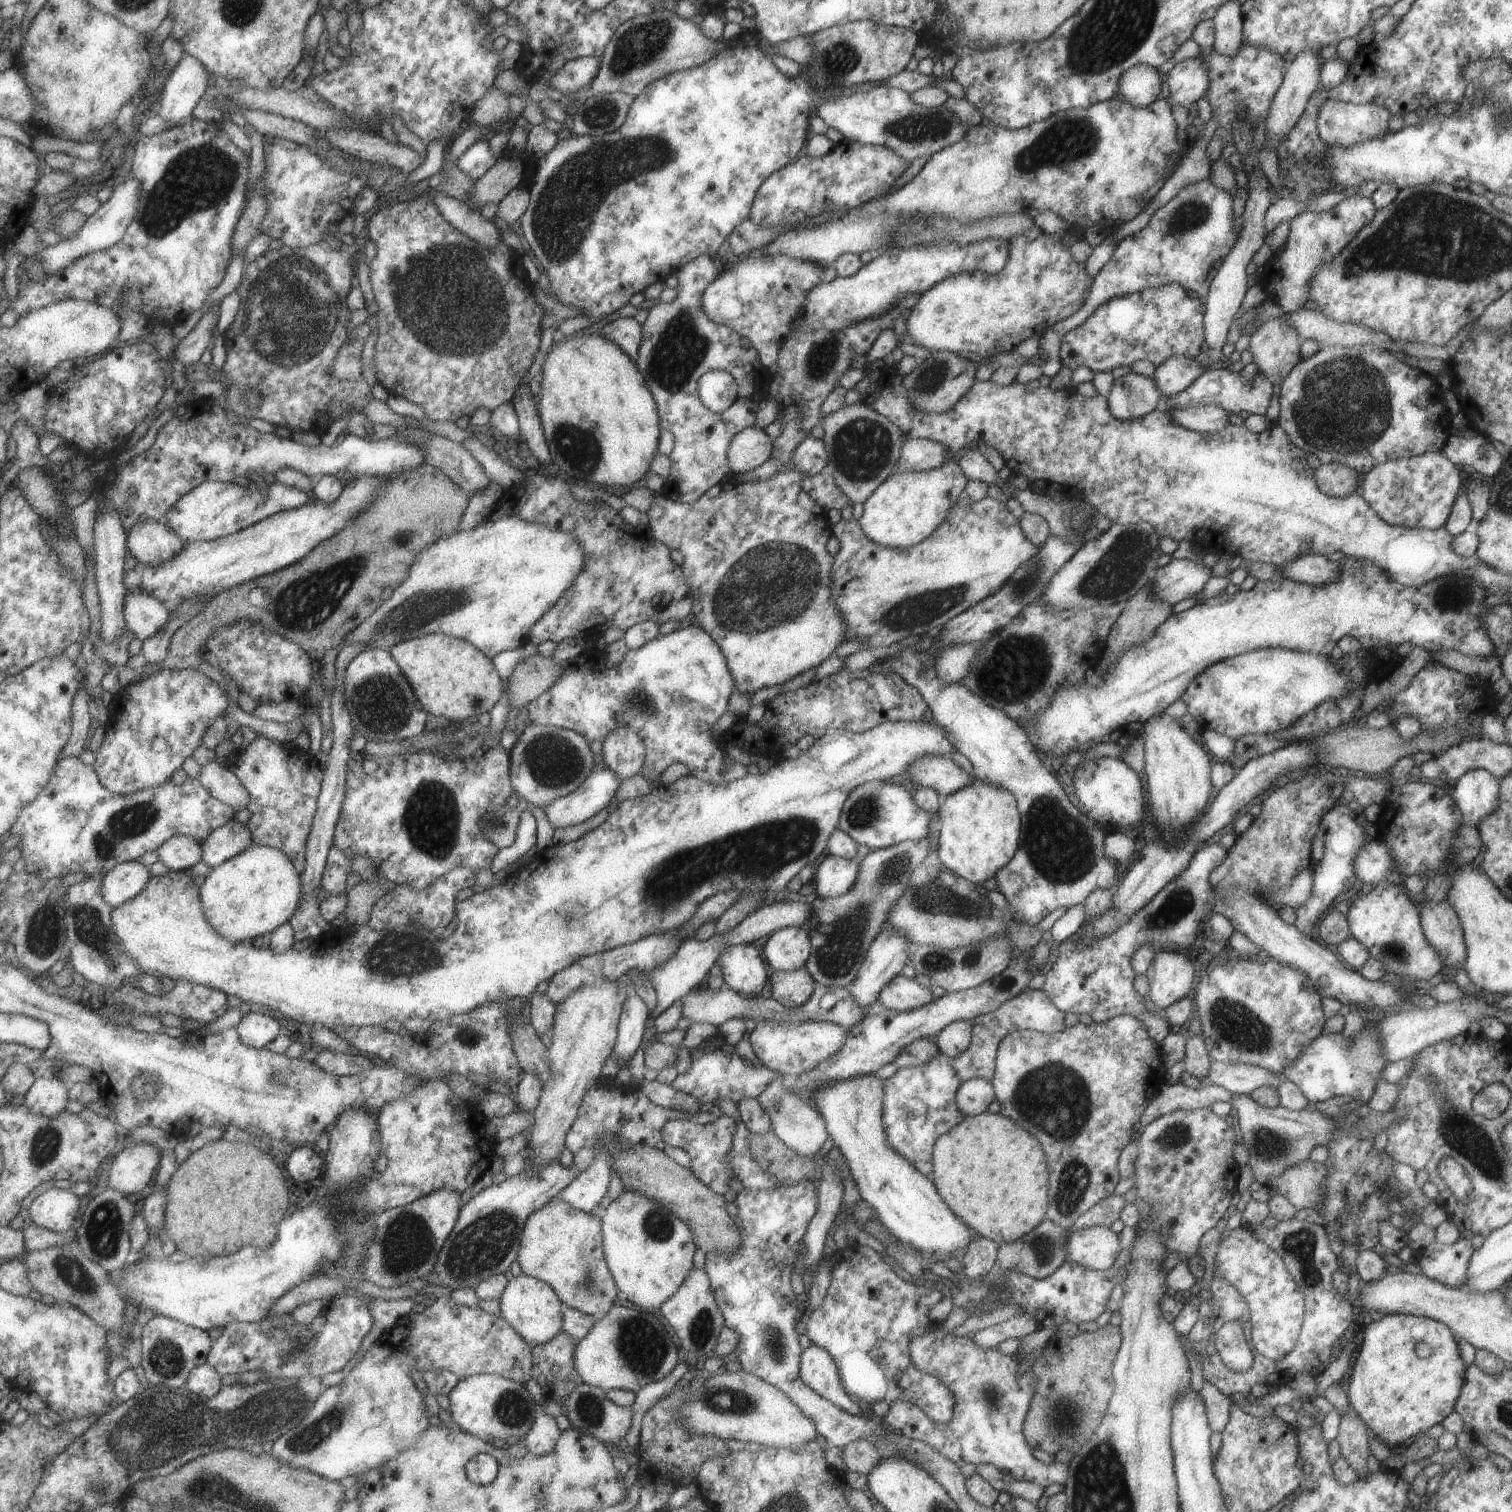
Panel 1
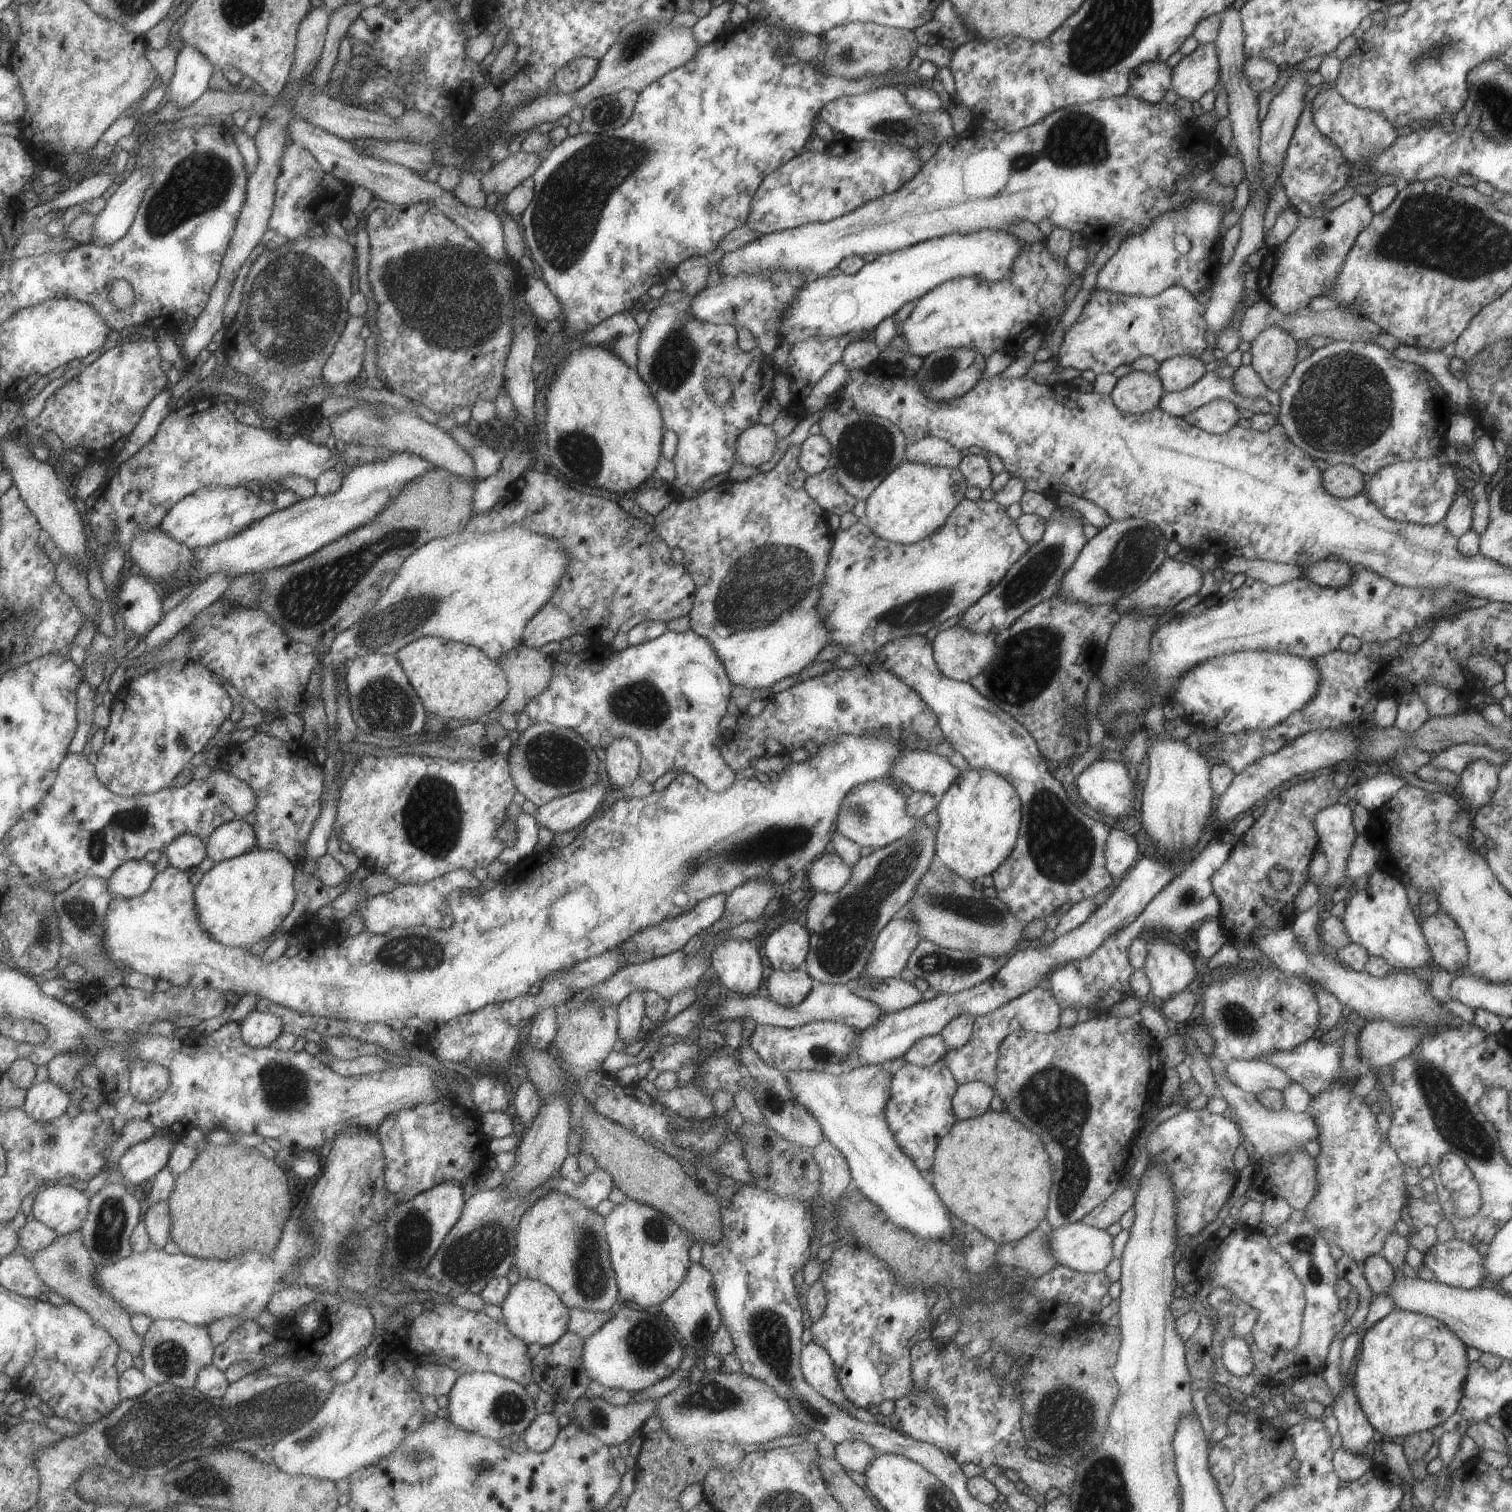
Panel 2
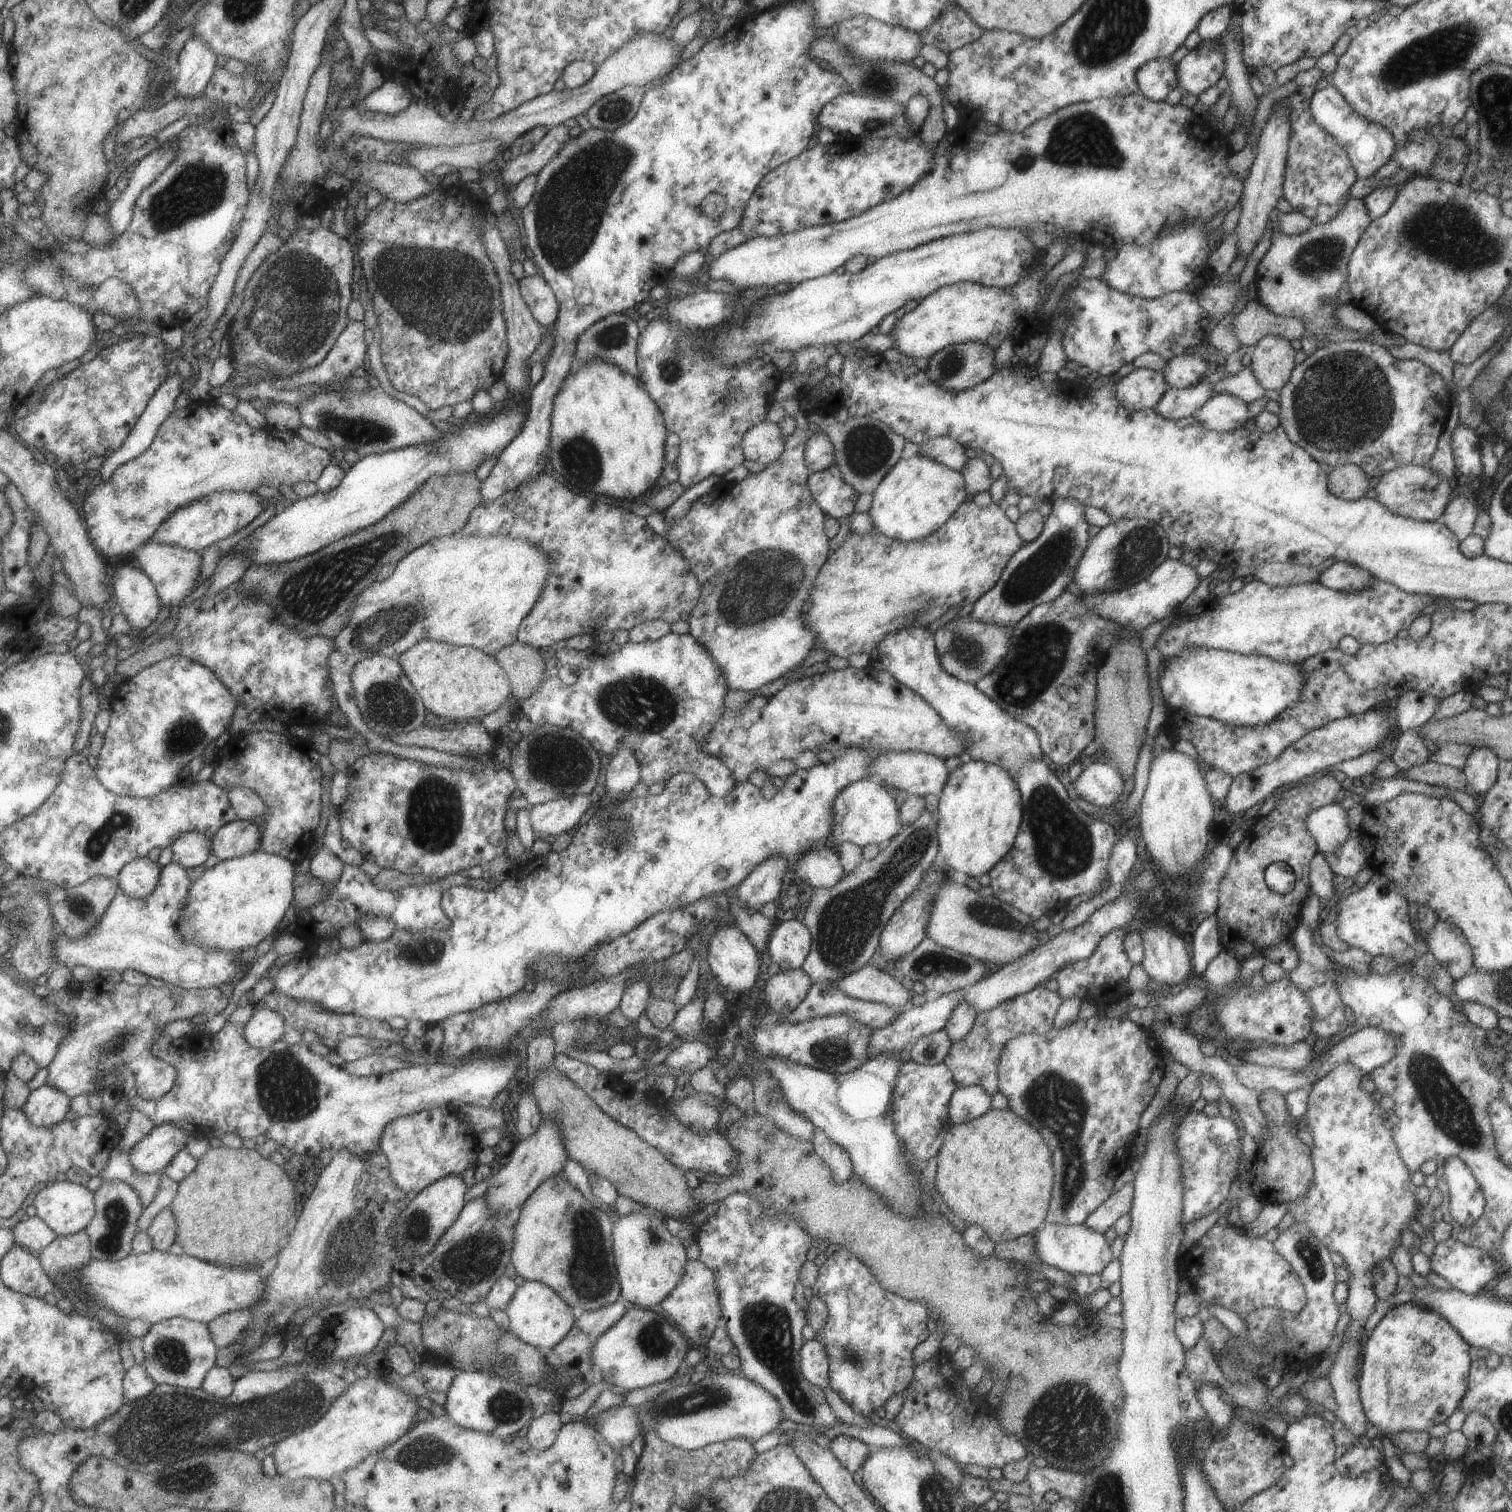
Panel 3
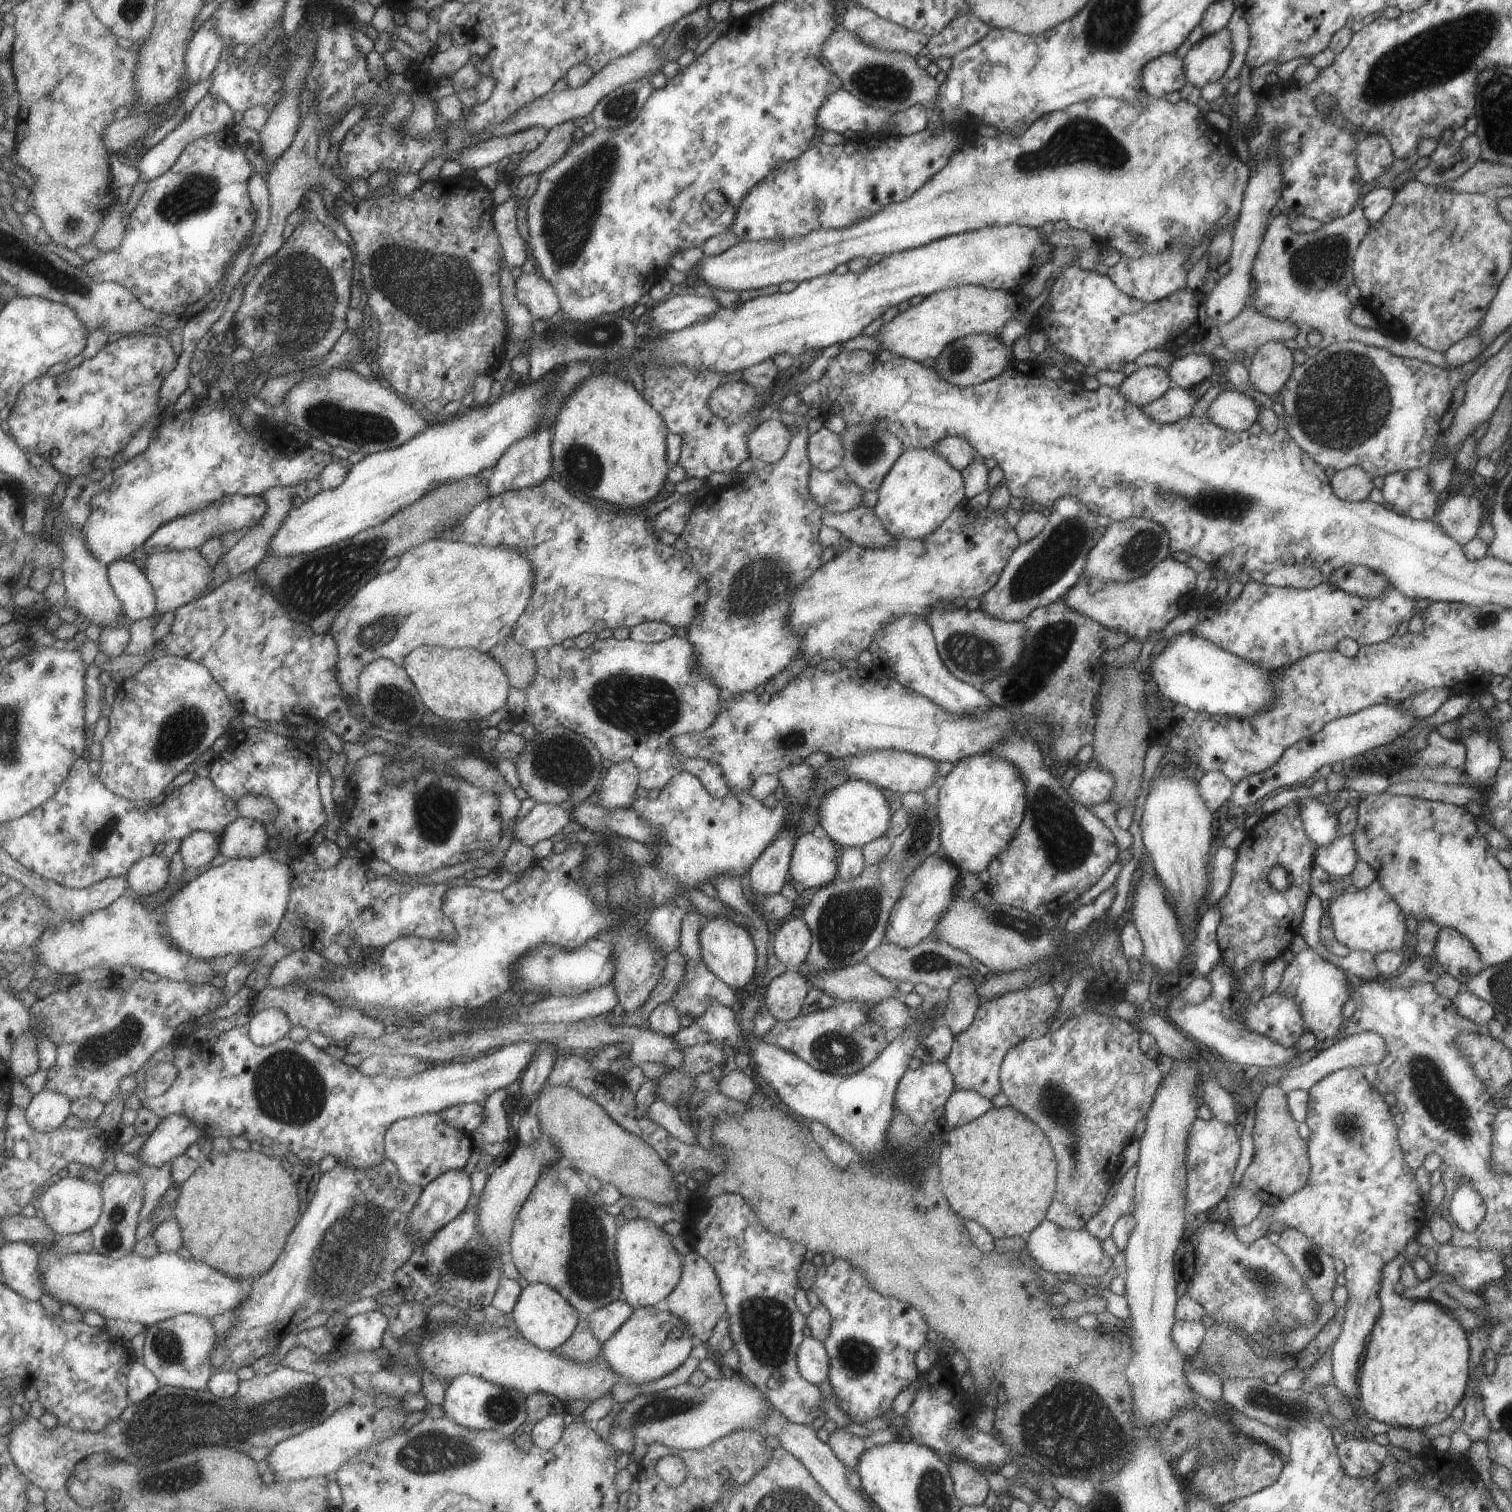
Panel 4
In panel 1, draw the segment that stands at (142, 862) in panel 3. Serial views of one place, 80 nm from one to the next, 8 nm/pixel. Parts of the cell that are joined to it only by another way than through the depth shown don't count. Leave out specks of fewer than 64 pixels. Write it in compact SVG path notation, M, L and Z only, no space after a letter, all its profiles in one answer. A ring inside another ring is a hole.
M137 860L118 864L104 877L103 894L107 902L117 908L128 900L137 898L153 878L149 865Z

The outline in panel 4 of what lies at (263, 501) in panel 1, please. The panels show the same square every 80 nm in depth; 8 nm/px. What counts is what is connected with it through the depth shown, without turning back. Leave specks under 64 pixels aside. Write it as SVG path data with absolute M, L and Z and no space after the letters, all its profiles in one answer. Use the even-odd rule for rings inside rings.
M229 495L215 504L209 505L201 512L191 513L186 517L179 517L170 523L159 527L149 540L140 548L142 555L154 555L161 551L200 549L206 540L225 532L239 528L254 527L267 514L268 502L263 495Z

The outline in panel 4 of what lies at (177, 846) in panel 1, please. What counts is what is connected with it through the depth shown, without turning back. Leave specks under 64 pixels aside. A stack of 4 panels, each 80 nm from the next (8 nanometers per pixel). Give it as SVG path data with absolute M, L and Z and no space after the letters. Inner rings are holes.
M197 831L182 840L179 851L183 853L187 866L205 866L219 856L221 845L222 838L214 832Z

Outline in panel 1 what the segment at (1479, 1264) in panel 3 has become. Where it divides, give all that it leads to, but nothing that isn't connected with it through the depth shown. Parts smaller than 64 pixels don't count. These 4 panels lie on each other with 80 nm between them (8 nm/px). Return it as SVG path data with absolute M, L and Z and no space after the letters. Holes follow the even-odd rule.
M1459 1238L1453 1244L1446 1245L1435 1242L1417 1253L1414 1264L1430 1279L1450 1287L1461 1287L1466 1280L1469 1259L1473 1251L1474 1248L1469 1239Z

